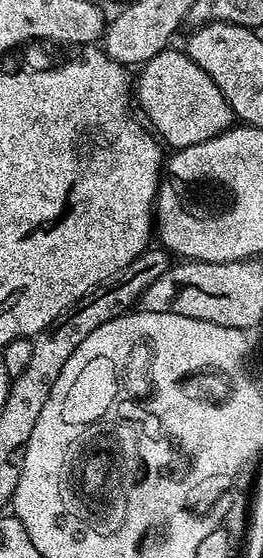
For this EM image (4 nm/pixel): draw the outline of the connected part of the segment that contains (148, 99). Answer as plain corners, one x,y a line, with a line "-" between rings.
166,48
147,64
141,65
139,72
142,73
136,76
132,88
140,112
142,107
145,123
170,150
208,142
208,138
216,138
236,120
224,94
220,94
220,86
216,86
216,82
212,82
212,78
208,78
208,74
204,74
204,70
200,70
185,51
178,49
177,52
176,48

